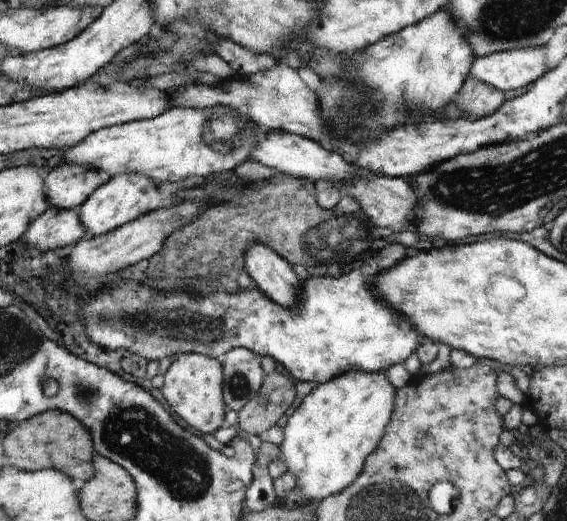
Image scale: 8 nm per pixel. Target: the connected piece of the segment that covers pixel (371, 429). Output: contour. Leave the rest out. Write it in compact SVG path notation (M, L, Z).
M350 371L336 377L308 393L303 398L300 407L291 410L284 427L284 441L279 446L286 466L286 473L296 477L296 488L312 503L320 503L330 495L340 494L351 485L362 473L366 459L382 439L386 423L394 412L394 391L384 372L362 373Z

